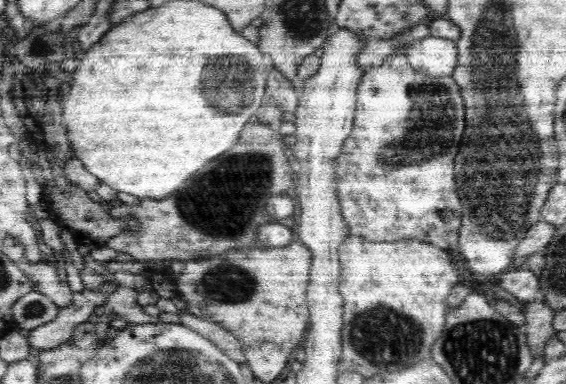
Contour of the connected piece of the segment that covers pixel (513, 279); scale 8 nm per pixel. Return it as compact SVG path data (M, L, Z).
M527 267L513 268L503 272L498 285L523 303L531 302L536 298L543 298L539 277Z

